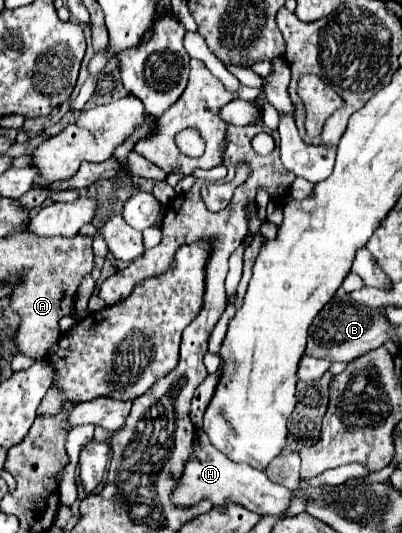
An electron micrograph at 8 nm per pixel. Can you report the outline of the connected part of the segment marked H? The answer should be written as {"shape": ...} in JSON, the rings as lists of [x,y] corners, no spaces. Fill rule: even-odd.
{"shape":[[[198,433],[192,461],[188,461],[188,467],[184,469],[182,481],[172,495],[172,501],[176,505],[188,507],[202,499],[210,499],[214,505],[220,505],[226,501],[236,501],[236,503],[244,505],[246,509],[258,513],[260,517],[268,517],[268,515],[276,517],[276,515],[286,515],[286,511],[292,503],[292,491],[282,485],[272,483],[264,471],[258,471],[244,463],[230,461],[228,457],[224,457],[224,453],[214,449],[214,445],[208,441],[208,437],[204,437],[204,433]]]}

